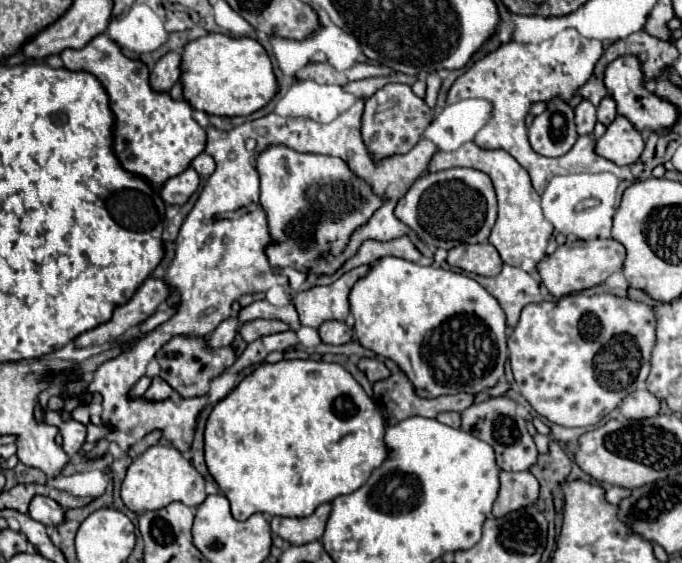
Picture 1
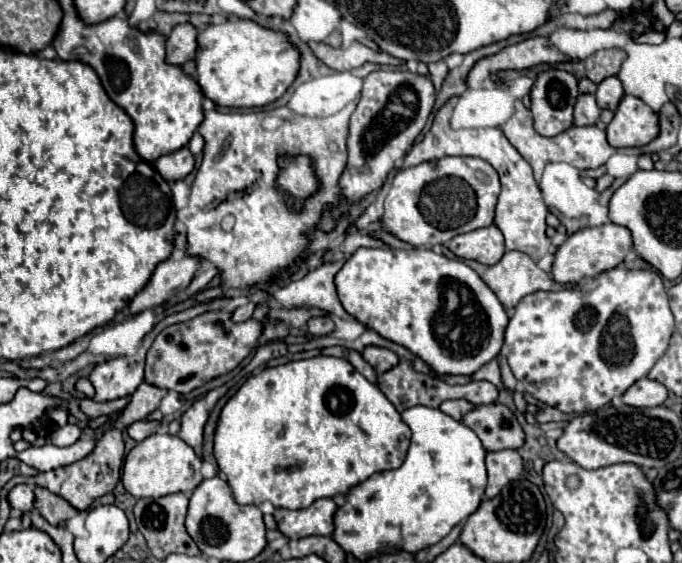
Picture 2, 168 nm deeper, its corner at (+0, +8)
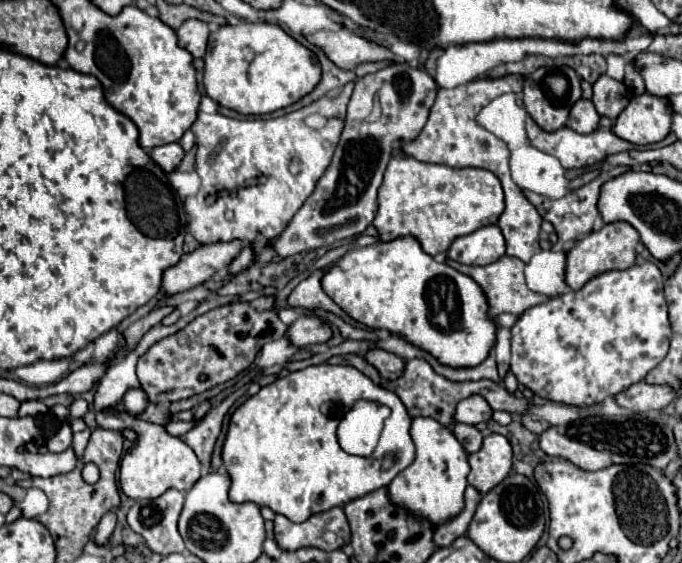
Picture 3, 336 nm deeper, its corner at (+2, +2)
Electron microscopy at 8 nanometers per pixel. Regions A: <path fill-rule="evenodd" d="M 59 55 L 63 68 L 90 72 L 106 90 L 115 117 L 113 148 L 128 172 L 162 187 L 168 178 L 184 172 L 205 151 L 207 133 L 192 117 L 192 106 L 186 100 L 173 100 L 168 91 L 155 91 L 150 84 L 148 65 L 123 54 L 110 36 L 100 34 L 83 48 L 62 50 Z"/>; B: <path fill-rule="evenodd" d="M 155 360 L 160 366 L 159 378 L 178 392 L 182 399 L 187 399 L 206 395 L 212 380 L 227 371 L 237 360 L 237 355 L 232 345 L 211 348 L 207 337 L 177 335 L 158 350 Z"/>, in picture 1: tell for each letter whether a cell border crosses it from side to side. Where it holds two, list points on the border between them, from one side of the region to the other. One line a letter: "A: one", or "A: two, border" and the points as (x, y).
A: one
B: one

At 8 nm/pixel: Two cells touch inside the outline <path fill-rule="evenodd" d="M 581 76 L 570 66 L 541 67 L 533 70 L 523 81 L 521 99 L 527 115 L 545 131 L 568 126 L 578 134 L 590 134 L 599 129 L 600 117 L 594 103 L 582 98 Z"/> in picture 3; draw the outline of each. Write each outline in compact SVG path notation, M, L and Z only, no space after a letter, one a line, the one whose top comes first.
M570 66L541 67L533 70L523 81L521 99L527 115L545 131L559 130L568 123L570 110L580 100L581 76Z
M580 97L570 110L567 126L578 134L590 134L599 129L600 117L594 103Z

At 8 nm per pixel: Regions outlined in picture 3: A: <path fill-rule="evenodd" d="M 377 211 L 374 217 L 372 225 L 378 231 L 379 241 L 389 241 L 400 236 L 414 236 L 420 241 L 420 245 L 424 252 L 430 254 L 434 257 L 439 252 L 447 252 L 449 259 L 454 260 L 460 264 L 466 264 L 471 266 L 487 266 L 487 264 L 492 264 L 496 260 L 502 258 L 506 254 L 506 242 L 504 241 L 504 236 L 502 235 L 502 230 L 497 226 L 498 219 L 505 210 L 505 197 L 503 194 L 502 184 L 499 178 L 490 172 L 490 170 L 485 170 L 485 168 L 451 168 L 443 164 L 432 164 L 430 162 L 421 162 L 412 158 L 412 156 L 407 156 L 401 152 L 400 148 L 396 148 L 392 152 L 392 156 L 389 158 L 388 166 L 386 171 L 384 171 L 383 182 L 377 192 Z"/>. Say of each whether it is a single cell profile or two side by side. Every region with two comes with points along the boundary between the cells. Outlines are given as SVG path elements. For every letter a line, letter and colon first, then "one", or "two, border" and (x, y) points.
A: two, border (496, 225), (484, 225), (459, 237), (447, 251)

